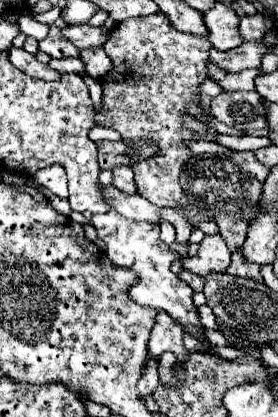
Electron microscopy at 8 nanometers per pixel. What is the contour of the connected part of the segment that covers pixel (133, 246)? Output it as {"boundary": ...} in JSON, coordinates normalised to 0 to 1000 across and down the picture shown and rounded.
{"boundary":[[[414,504],[385,508],[385,513],[356,513],[335,518],[335,542],[356,561],[356,576],[378,585],[385,614],[406,624],[406,633],[435,638],[435,643],[464,643],[493,657],[507,657],[493,686],[478,686],[478,695],[464,695],[471,715],[493,729],[514,734],[543,734],[558,743],[594,743],[651,787],[665,801],[701,806],[709,815],[737,820],[745,811],[730,806],[737,787],[723,782],[716,767],[716,748],[687,719],[694,695],[680,681],[651,676],[644,662],[629,662],[608,643],[629,624],[651,624],[644,604],[622,604],[579,571],[572,571],[572,547],[536,542],[529,532],[464,532],[457,523],[435,523],[435,513],[421,513]]]}

